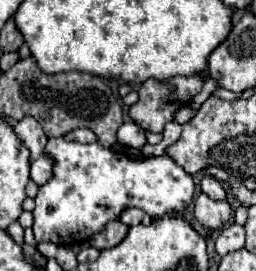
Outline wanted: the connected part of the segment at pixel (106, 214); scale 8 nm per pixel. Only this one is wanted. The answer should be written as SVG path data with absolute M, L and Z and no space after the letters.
M50 138L48 144L46 144L46 154L50 154L54 158L54 176L38 190L34 202L36 202L36 208L34 208L34 236L36 236L36 242L54 242L54 244L78 244L78 242L84 242L88 240L90 236L102 232L102 228L110 222L110 220L116 220L122 210L126 208L132 208L132 206L138 206L142 208L146 214L150 214L152 218L160 218L164 214L170 214L170 212L180 212L184 208L188 208L188 204L194 200L194 192L196 192L196 186L194 186L194 180L192 176L182 168L178 166L174 160L170 160L170 156L162 156L162 158L142 158L142 160L134 160L130 158L128 154L120 154L116 150L110 150L110 148L104 148L100 142L92 142L92 144L80 144L80 142L66 142L64 138Z

